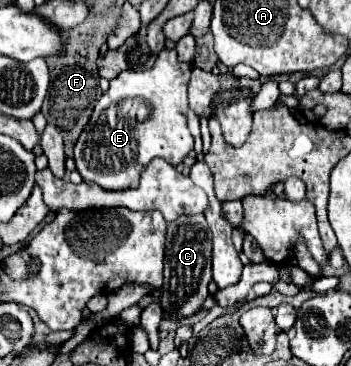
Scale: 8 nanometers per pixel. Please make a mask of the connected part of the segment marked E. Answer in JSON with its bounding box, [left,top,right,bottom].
[74,49,194,191]

